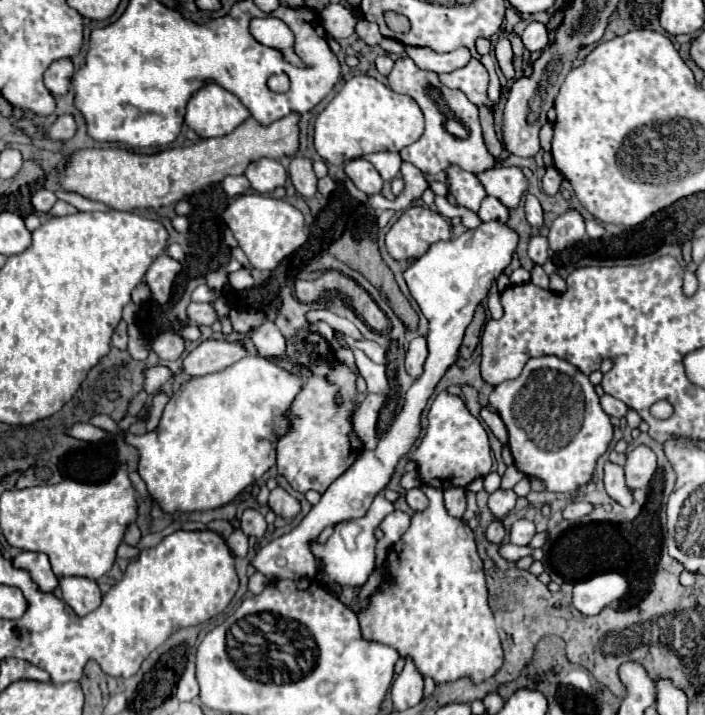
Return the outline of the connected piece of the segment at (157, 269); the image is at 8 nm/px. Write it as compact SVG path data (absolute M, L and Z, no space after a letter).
M161 256L149 266L145 274L145 284L149 286L151 300L165 304L170 299L171 288L179 270L181 270L181 264L169 256Z

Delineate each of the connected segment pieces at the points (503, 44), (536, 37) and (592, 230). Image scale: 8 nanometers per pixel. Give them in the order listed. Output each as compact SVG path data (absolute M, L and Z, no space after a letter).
M499 38L497 46L495 46L495 54L501 71L507 80L515 80L515 70L511 61L513 56L512 46L507 38Z
M531 22L523 36L521 36L523 44L527 50L531 52L541 52L543 48L547 48L551 44L551 36L549 36L549 30L547 30L547 24L543 22Z
M585 220L585 228L587 228L587 236L593 240L599 240L605 236L605 228L597 220Z

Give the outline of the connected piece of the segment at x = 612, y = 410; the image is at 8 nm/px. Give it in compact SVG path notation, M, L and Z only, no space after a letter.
M603 394L603 396L601 396L601 408L603 408L609 416L615 416L615 418L625 416L627 410L629 410L621 400L617 400L617 398L609 396L609 394Z

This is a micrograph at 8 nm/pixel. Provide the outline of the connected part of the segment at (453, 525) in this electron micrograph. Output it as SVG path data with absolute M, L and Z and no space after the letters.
M423 486L423 492L429 498L429 508L415 512L411 516L409 530L395 542L385 560L389 576L373 590L369 596L369 606L357 612L361 634L369 642L379 642L395 648L401 658L411 658L415 668L433 678L437 684L455 682L459 678L469 678L473 684L495 676L503 664L503 648L497 634L495 618L487 606L487 586L483 574L483 562L477 554L471 528L449 516L443 506L443 492L433 486Z

